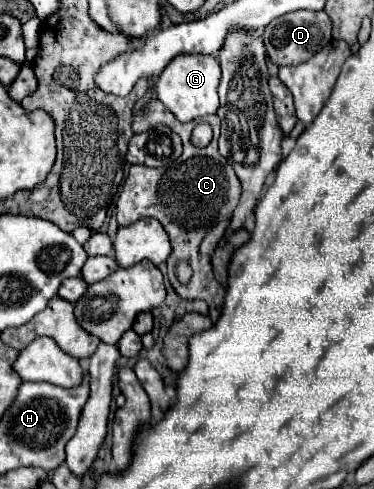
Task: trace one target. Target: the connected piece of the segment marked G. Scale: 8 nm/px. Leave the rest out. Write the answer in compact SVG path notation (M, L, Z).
M177 54L167 68L161 72L157 82L157 98L177 116L179 122L189 122L215 114L219 108L217 86L221 78L221 68L215 56L211 54Z

